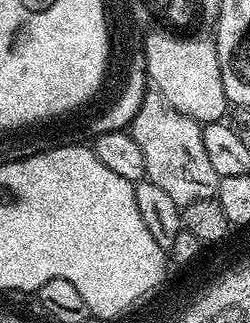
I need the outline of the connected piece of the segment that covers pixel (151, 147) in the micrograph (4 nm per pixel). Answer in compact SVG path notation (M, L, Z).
M155 92L145 95L130 125L131 136L138 148L142 148L142 157L146 160L147 181L158 184L182 208L196 200L214 198L220 187L221 177L206 156L201 127L201 123L178 112L170 100Z

